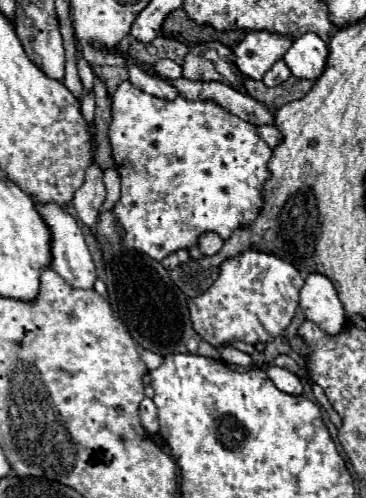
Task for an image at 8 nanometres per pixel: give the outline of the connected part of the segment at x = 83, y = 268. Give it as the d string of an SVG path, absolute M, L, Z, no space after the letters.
M34 200L34 206L38 210L38 214L42 216L42 220L46 222L48 230L50 230L50 252L52 252L52 268L74 288L92 288L94 280L96 280L96 268L92 262L92 256L86 248L82 230L78 228L76 220L64 210L64 206L56 204L56 202L38 202Z

